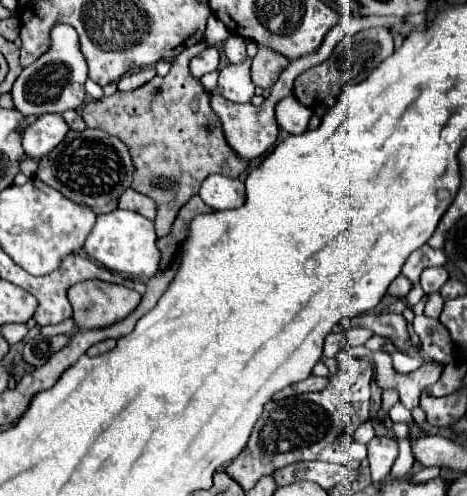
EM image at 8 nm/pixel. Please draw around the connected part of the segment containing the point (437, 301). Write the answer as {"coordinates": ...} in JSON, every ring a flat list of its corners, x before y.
{"coordinates":[[431,293,427,297,427,303,425,303,425,315,427,317,439,317,441,309,443,309,443,297,439,293]]}

